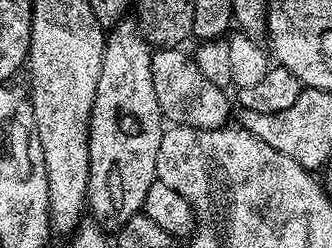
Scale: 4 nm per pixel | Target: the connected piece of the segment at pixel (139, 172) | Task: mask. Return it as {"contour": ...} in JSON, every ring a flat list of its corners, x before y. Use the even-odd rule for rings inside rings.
{"contour":[[124,17,110,28,103,45,101,77,91,106,89,145,89,185,87,207,104,232,118,231,129,217,143,210,145,193,156,183,157,149,165,130,165,118,158,107,150,72,153,48,144,38,138,22]]}

